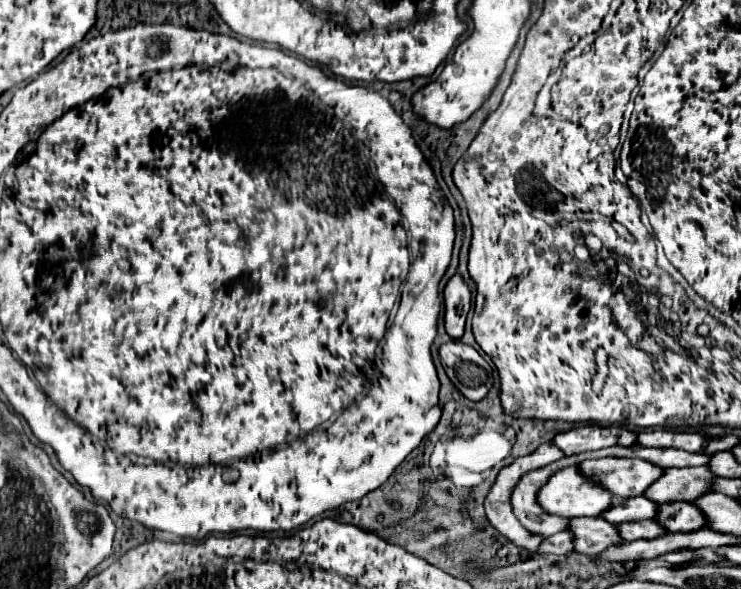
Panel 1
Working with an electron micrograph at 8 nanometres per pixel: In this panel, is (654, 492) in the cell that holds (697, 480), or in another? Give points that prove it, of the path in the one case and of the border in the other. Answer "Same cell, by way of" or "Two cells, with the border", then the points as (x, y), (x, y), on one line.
Same cell, by way of (691, 490)

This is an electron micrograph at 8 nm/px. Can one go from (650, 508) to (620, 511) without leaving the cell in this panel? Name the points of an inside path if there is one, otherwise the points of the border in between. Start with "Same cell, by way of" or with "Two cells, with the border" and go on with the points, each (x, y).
Same cell, by way of (634, 510)

